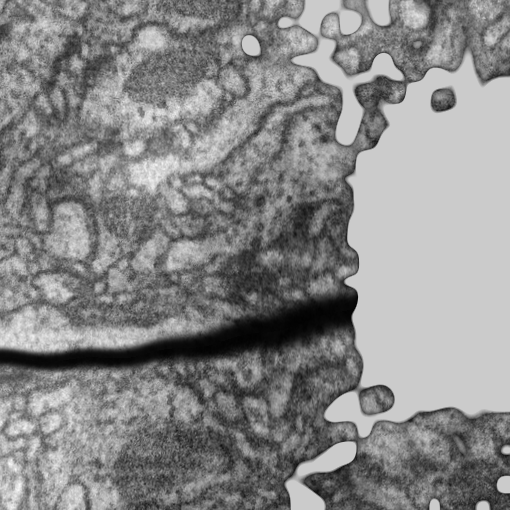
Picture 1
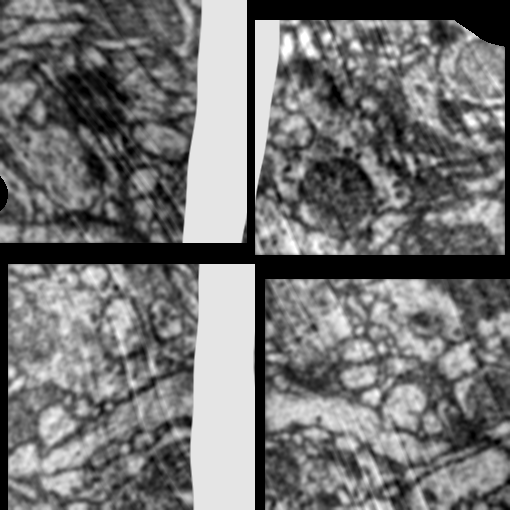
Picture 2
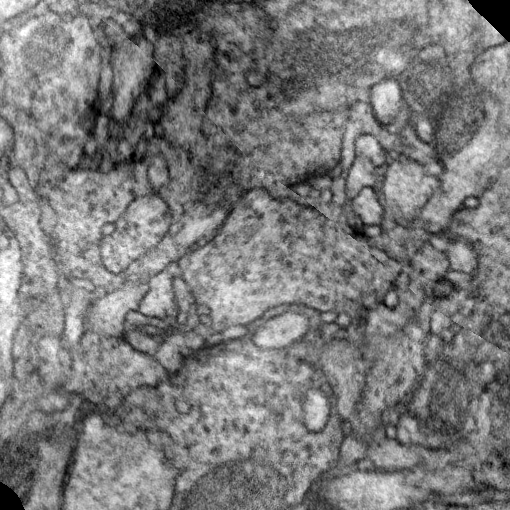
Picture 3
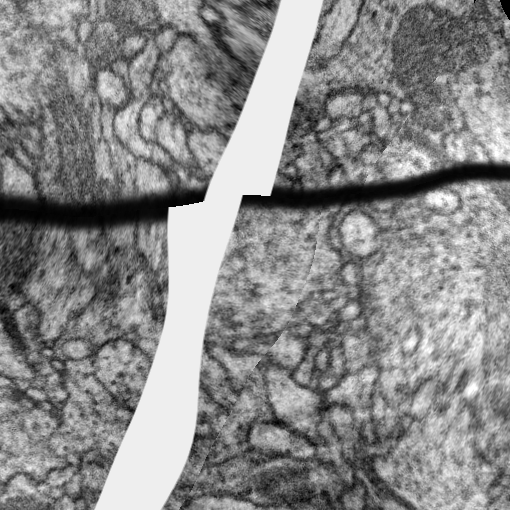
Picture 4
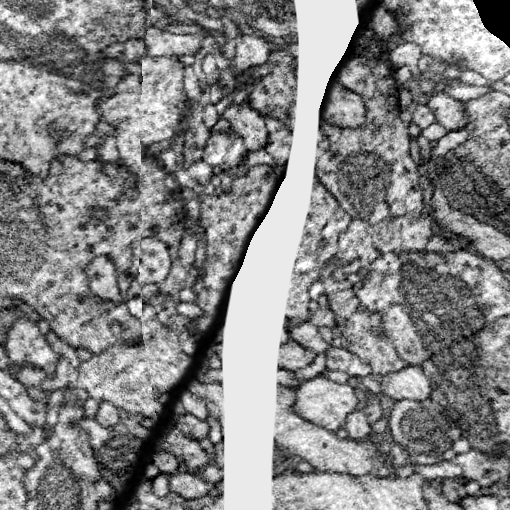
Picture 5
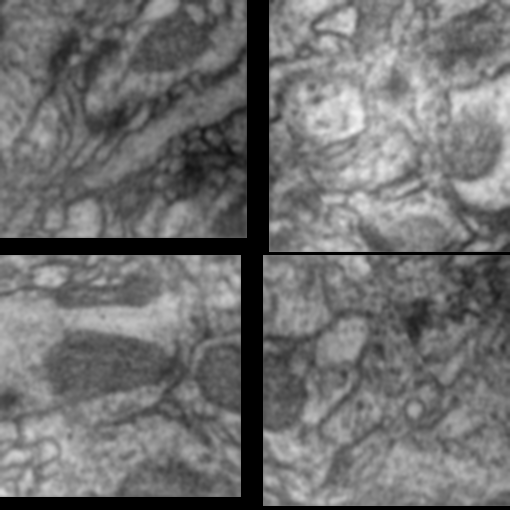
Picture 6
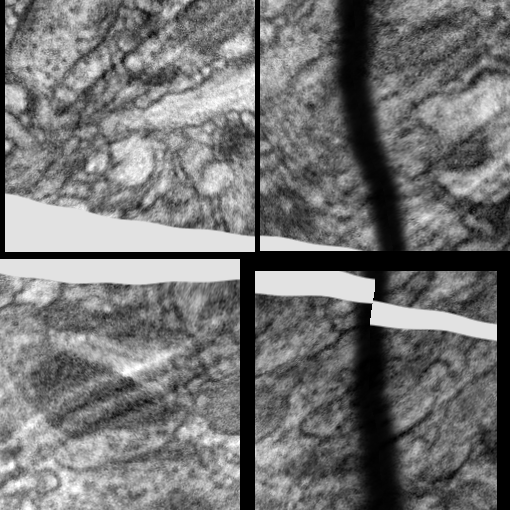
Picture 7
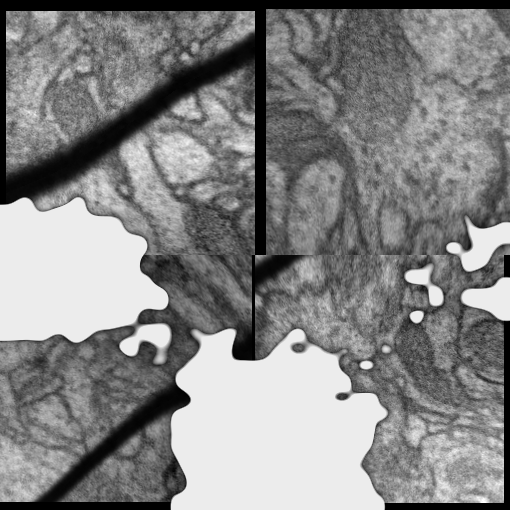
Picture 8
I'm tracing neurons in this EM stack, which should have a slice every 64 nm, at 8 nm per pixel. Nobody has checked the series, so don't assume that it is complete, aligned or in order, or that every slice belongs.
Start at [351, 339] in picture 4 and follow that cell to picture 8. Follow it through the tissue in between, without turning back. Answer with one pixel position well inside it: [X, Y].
[5, 401]

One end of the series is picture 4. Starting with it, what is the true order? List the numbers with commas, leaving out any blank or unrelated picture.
4, 3, 8, 5, 2, 7, 6, 1

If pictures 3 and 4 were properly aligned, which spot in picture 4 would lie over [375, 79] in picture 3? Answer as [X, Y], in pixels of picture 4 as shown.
[96, 100]

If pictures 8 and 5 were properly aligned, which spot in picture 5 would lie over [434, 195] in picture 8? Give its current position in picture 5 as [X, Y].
[119, 268]

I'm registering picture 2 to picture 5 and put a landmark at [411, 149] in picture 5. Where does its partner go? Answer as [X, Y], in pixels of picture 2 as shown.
[372, 139]

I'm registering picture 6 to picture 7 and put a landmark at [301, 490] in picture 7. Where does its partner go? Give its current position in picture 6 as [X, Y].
[324, 498]

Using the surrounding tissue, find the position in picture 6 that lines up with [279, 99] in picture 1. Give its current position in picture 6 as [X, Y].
[279, 56]

